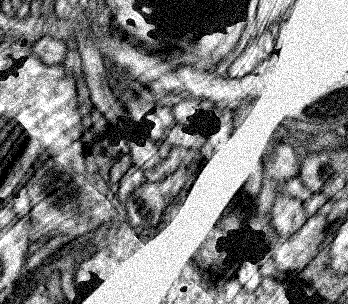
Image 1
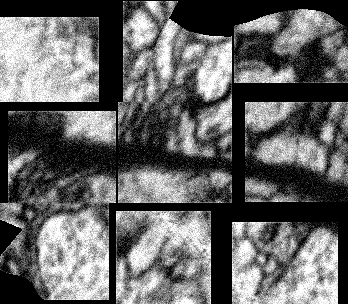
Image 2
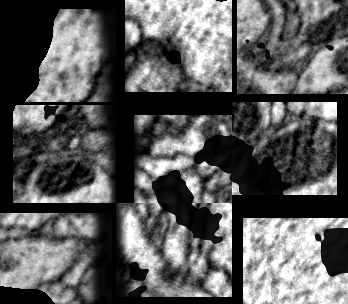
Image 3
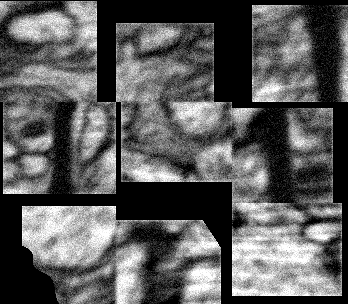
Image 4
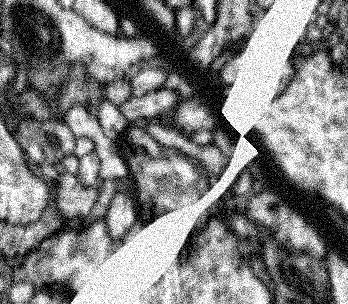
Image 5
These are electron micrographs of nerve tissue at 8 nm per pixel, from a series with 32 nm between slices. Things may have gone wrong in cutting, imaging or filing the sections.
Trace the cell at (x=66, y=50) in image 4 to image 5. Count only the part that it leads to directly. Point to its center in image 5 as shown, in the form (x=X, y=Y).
(x=187, y=18)

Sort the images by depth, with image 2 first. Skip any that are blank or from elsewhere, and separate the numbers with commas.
2, 4, 5, 1, 3

